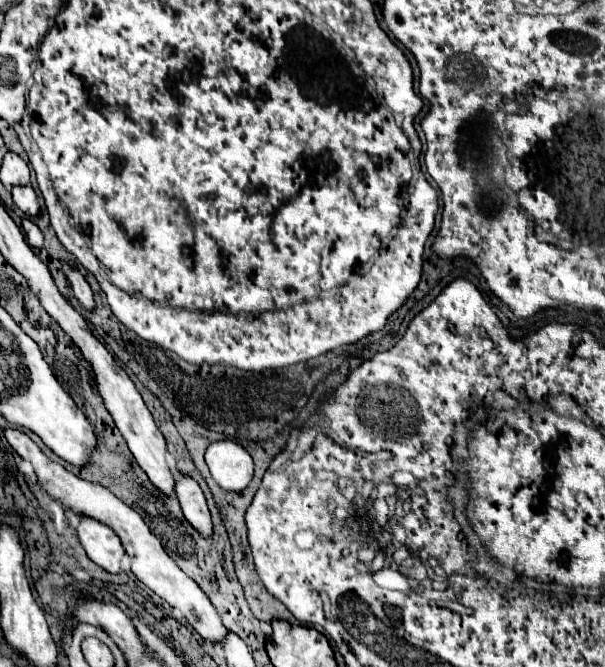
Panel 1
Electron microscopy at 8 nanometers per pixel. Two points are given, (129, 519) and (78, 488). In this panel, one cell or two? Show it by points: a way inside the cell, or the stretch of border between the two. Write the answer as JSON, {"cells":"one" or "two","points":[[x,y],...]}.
{"cells":"one","points":[[103,504]]}

